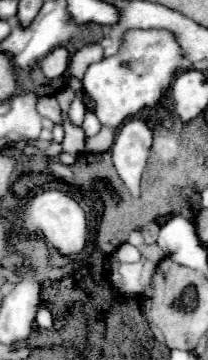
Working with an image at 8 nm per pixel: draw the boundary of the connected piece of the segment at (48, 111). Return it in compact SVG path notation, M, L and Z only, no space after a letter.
M43 96L38 99L37 110L44 117L49 118L54 124L62 124L63 117L60 109L56 109L55 96Z

